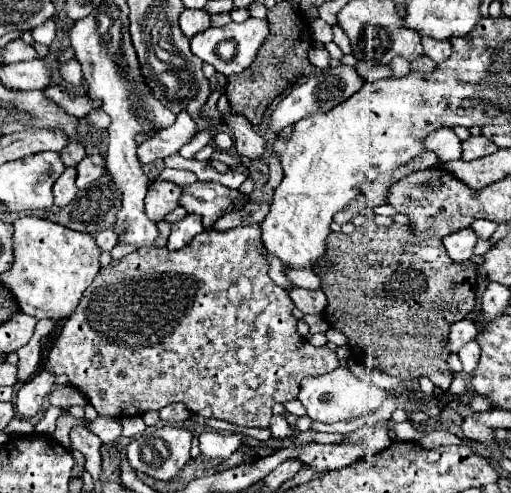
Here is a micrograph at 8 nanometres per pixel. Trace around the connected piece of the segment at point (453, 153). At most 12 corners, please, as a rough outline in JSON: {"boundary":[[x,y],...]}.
{"boundary":[[450,128],[424,138],[440,162],[460,158],[460,140]]}

